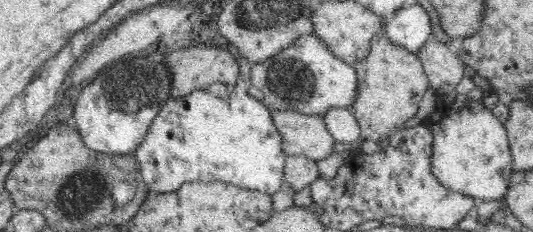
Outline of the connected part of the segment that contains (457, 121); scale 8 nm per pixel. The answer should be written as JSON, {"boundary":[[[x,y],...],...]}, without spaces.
{"boundary":[[[456,91],[439,95],[436,109],[426,119],[434,142],[431,171],[445,187],[476,201],[501,200],[513,172],[508,133],[504,124],[481,101],[471,100]]]}

